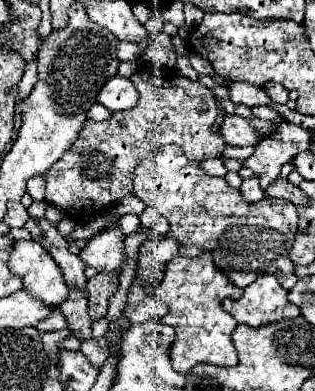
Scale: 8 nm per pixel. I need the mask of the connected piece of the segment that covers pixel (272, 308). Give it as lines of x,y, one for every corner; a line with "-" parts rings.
267,273
245,287
245,293
239,299
225,299
223,309
239,323
251,327
281,319
293,319
299,315
299,307
287,301
287,293
289,291
279,285
277,277

